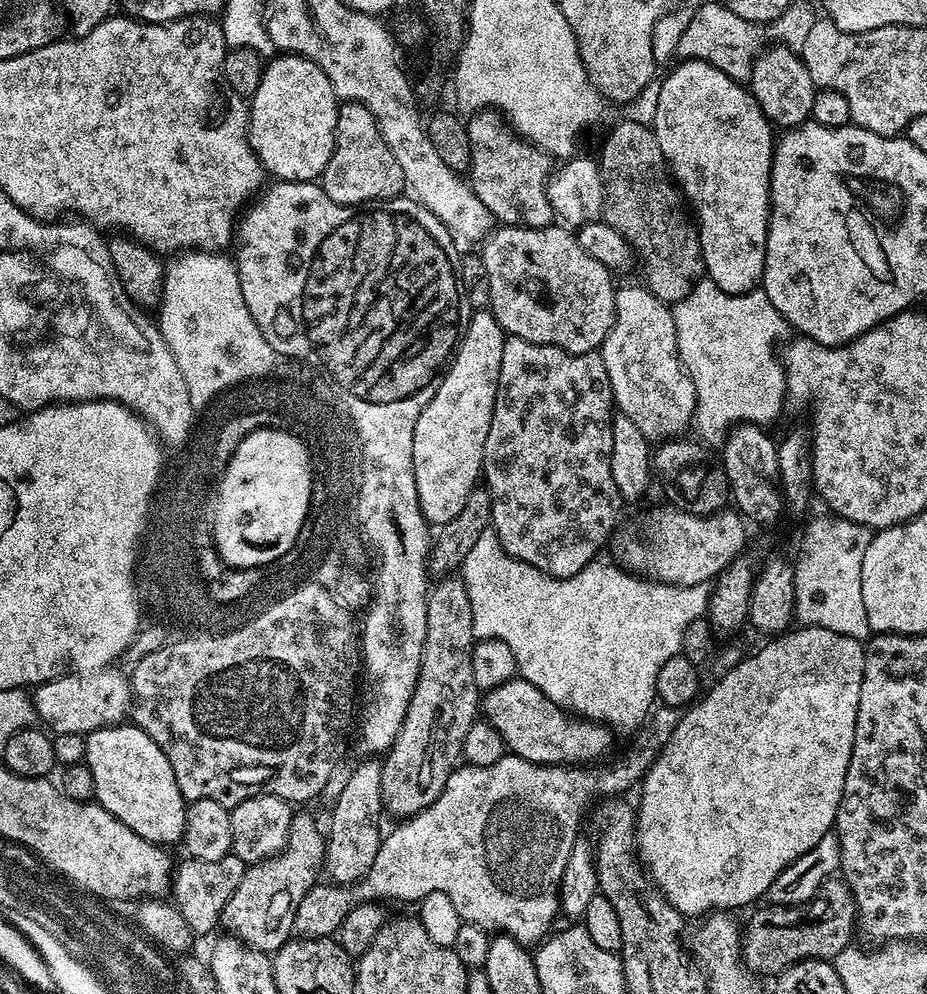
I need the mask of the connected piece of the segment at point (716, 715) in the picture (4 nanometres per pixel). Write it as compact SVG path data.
M800 626L797 627L797 629L797 632L788 630L783 634L777 635L775 638L769 639L772 641L770 641L769 644L762 645L753 656L750 656L750 654L745 655L740 663L727 669L722 675L724 677L722 677L709 692L707 689L707 691L681 715L685 716L677 722L676 729L669 734L668 741L664 744L664 749L662 749L657 756L654 756L650 770L642 777L642 783L638 788L638 791L640 791L640 805L637 803L634 808L636 814L636 850L640 857L640 862L644 865L652 883L664 893L664 897L686 918L692 918L692 916L700 918L705 914L711 914L717 910L736 910L732 908L744 908L747 904L752 903L752 905L755 905L757 903L755 900L758 899L759 896L763 897L765 893L767 893L768 887L774 882L774 878L778 878L778 874L782 874L782 870L786 870L786 866L790 866L790 862L802 858L802 854L806 854L806 850L818 846L818 842L822 837L828 832L833 831L836 823L836 815L838 814L838 806L842 802L842 790L846 782L846 770L850 766L850 754L854 746L854 726L858 718L858 698L862 694L862 678L864 677L865 645L861 643L857 637L838 634L834 630L810 628L807 626Z

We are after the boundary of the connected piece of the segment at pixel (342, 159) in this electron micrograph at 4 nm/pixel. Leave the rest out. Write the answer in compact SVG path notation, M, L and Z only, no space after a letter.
M344 102L337 107L336 145L330 154L330 162L324 167L322 187L334 202L357 206L390 200L405 191L402 166L394 162L394 154L390 154L390 146L384 144L374 114L370 114L366 105Z

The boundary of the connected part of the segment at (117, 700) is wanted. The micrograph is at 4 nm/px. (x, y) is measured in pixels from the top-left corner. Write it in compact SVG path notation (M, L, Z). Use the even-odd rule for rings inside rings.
M109 666L98 672L59 676L57 680L48 680L45 684L35 685L30 696L35 715L40 720L44 719L53 733L61 732L64 736L76 736L79 732L87 734L99 728L111 728L125 723L134 703L132 682L118 669L119 667Z

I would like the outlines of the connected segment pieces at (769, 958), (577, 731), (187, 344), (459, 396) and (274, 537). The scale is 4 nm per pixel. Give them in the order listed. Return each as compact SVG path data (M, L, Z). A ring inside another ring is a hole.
M840 878L828 880L820 887L819 896L805 904L767 907L757 907L757 912L742 928L744 962L757 974L765 972L775 977L803 960L832 962L836 955L850 947L852 935L858 932L854 894Z
M522 678L491 689L483 697L482 712L488 723L502 734L504 747L511 755L521 756L535 764L588 766L596 762L592 760L602 759L612 748L613 733L605 725L569 714L550 702L538 686Z
M184 250L176 258L166 268L158 331L186 378L190 400L199 403L207 392L242 374L266 374L278 357L246 310L235 263L212 250Z
M476 310L471 313L473 316L467 317L466 323L462 328L462 335L456 345L455 353L449 363L448 372L442 378L442 382L438 386L438 390L434 394L434 398L430 398L428 405L422 410L422 414L418 418L418 422L414 426L414 478L416 479L416 489L418 490L418 502L420 503L420 515L425 521L429 520L433 526L439 526L450 522L454 518L458 518L458 514L462 514L462 510L466 506L466 502L470 498L470 494L478 486L478 481L482 476L484 467L484 447L486 446L486 434L490 430L490 418L494 410L494 398L498 390L498 374L502 366L502 346L506 339L504 327L494 318L494 314L490 310Z
M260 428L257 432L251 432L245 440L240 441L240 445L233 452L233 456L228 460L223 471L219 473L220 481L216 484L216 501L210 507L211 517L211 538L214 545L214 552L217 552L225 560L229 569L258 568L264 564L272 563L282 554L286 554L298 538L299 531L304 527L305 521L309 519L308 508L312 504L312 482L314 479L314 465L310 459L310 449L308 445L293 431L283 428Z

